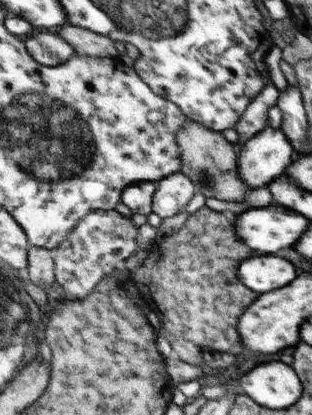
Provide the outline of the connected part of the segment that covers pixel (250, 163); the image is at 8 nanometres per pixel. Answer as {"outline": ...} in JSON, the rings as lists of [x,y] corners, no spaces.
{"outline":[[[266,127],[242,143],[238,155],[238,172],[248,188],[270,184],[292,162],[292,146],[281,128]]]}

